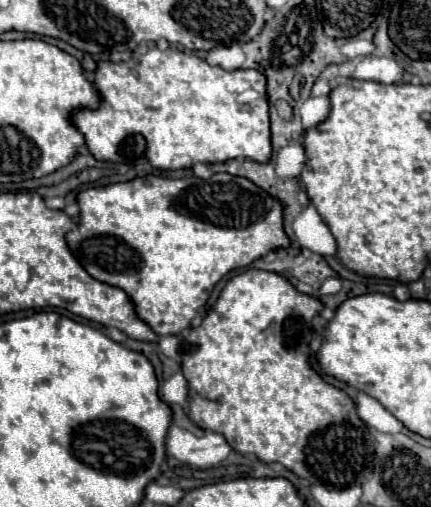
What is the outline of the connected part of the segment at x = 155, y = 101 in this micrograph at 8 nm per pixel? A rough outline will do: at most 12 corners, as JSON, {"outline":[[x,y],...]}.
{"outline":[[175,48],[101,62],[97,160],[269,162],[265,74]]}

